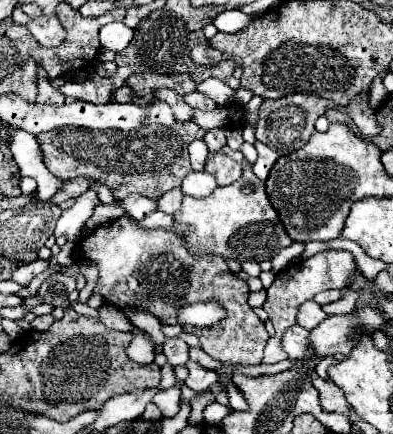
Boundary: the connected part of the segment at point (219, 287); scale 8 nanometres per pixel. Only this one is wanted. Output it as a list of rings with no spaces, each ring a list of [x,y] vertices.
[[[127,215],[113,221],[111,225],[93,229],[79,243],[79,251],[85,261],[97,265],[99,279],[93,293],[101,295],[107,305],[113,305],[109,303],[111,295],[111,301],[115,299],[115,303],[123,305],[125,309],[139,309],[155,315],[161,323],[177,325],[177,311],[181,307],[217,301],[227,311],[225,319],[213,327],[183,327],[183,331],[195,333],[201,339],[203,349],[221,363],[261,363],[269,333],[263,321],[247,305],[247,283],[235,277],[221,257],[193,259],[191,253],[185,251],[179,235],[165,229],[141,229]]]

